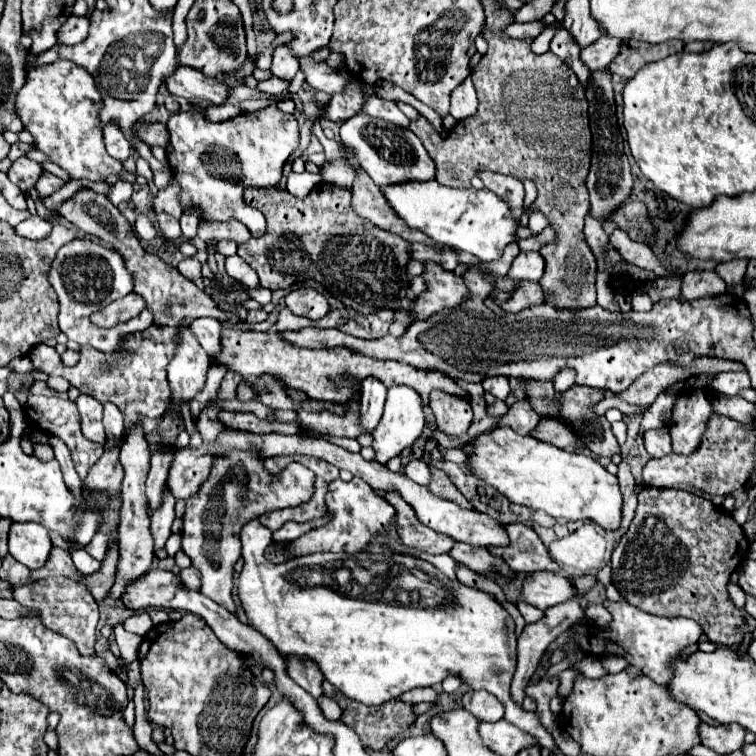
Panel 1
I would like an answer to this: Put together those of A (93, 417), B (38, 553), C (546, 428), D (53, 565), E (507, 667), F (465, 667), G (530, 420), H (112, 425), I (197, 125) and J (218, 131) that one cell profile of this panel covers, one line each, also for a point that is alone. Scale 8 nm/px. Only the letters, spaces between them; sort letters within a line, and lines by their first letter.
A
B
C
D
E F
G
H
I J

